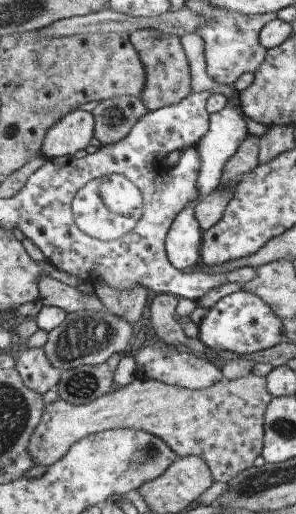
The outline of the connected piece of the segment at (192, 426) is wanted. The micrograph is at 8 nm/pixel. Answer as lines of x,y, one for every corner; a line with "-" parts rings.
247,374
228,380
221,378
216,384
201,390
191,390
179,386
168,386
157,380
145,380
139,376
125,386
113,386
106,394
91,403
75,405
57,398
50,404
44,404
39,423
34,427
28,439
26,450
33,466
47,468
55,463
78,439
89,434
119,428
143,430
159,437
179,458
199,456
207,464
212,480
228,482
239,472
250,468
253,459
260,455
262,448
262,417
264,409
272,397
266,390
266,377

